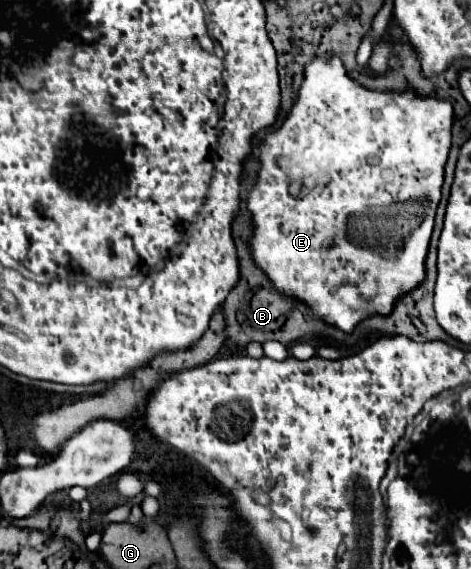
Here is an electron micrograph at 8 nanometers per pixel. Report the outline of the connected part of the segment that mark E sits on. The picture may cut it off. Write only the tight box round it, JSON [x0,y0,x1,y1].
[245,53,453,333]

